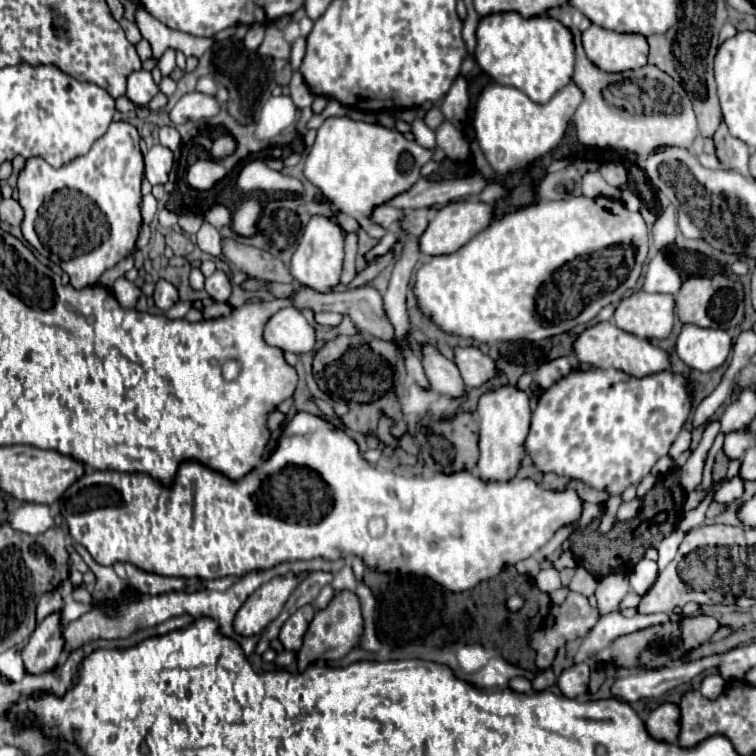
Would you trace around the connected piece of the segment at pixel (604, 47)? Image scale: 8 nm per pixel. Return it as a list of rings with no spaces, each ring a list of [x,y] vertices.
[[[591,25],[581,35],[587,59],[607,73],[621,73],[647,65],[649,45],[643,35],[619,35]]]

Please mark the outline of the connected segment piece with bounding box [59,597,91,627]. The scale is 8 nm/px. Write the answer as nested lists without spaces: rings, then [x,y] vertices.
[[[67,597],[67,599],[63,599],[63,607],[61,607],[61,625],[65,627],[67,623],[71,623],[71,621],[75,621],[75,619],[79,619],[83,613],[87,613],[87,611],[91,611],[89,609],[89,605],[83,605],[83,603],[79,603],[79,601],[73,601],[71,597]]]

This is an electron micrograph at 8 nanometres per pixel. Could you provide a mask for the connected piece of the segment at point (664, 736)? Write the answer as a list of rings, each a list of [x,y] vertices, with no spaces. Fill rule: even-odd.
[[[663,703],[649,713],[645,727],[653,739],[659,739],[665,743],[677,743],[679,717],[681,717],[681,711],[677,705]]]

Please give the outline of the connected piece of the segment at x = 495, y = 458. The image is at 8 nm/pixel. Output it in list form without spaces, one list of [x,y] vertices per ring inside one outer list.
[[[501,387],[497,391],[489,391],[479,399],[479,463],[477,473],[481,481],[509,481],[515,477],[521,459],[525,457],[525,437],[531,425],[531,409],[529,397],[525,391],[515,387]]]

